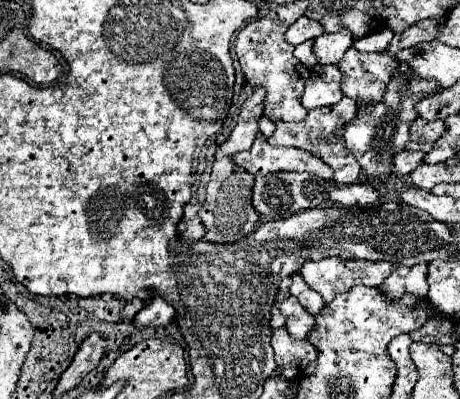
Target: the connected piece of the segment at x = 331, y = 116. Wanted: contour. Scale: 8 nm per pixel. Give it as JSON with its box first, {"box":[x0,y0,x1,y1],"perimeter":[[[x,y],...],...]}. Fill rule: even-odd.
{"box":[269,96,359,185],"perimeter":[[[344,96],[339,103],[331,105],[331,107],[319,107],[319,109],[311,109],[307,113],[307,117],[303,121],[297,123],[285,123],[279,121],[275,123],[275,133],[269,137],[271,145],[285,145],[285,147],[295,147],[295,149],[303,149],[319,159],[323,159],[331,169],[333,169],[333,181],[337,185],[351,185],[359,179],[359,163],[357,159],[347,151],[343,132],[345,123],[349,123],[357,113],[357,103],[355,99]]]}

